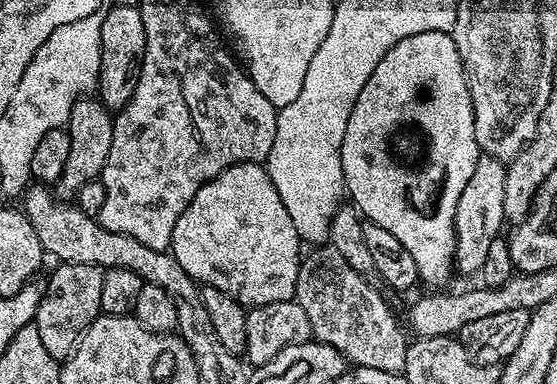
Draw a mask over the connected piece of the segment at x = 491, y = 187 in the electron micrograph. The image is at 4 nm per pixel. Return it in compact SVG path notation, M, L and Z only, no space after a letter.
M481 154L462 197L458 197L456 206L456 258L454 267L464 275L475 276L486 265L486 253L490 250L490 241L501 234L500 226L506 223L504 202L506 201L506 181L508 169L505 160L496 159L493 155Z

